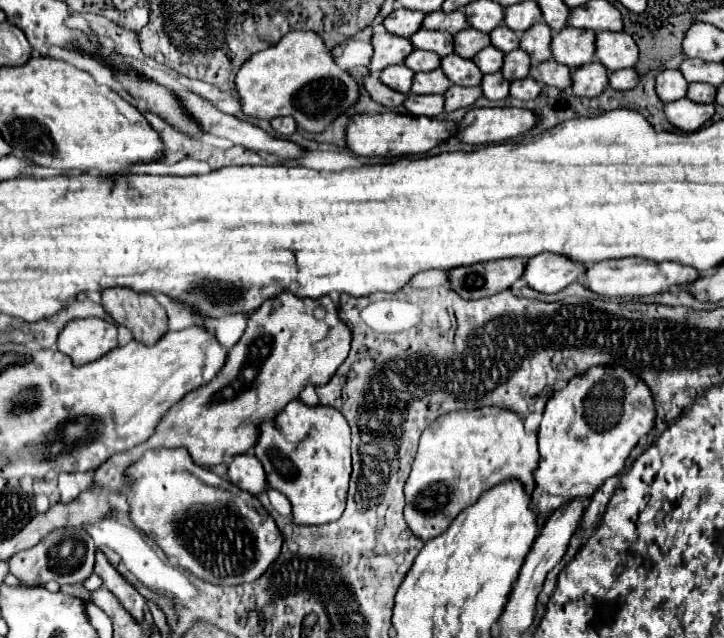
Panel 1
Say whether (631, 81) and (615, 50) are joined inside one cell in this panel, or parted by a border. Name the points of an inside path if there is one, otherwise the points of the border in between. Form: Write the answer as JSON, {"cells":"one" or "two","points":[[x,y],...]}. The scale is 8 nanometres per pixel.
{"cells":"two","points":[[609,72],[619,71],[625,68],[634,68]]}

